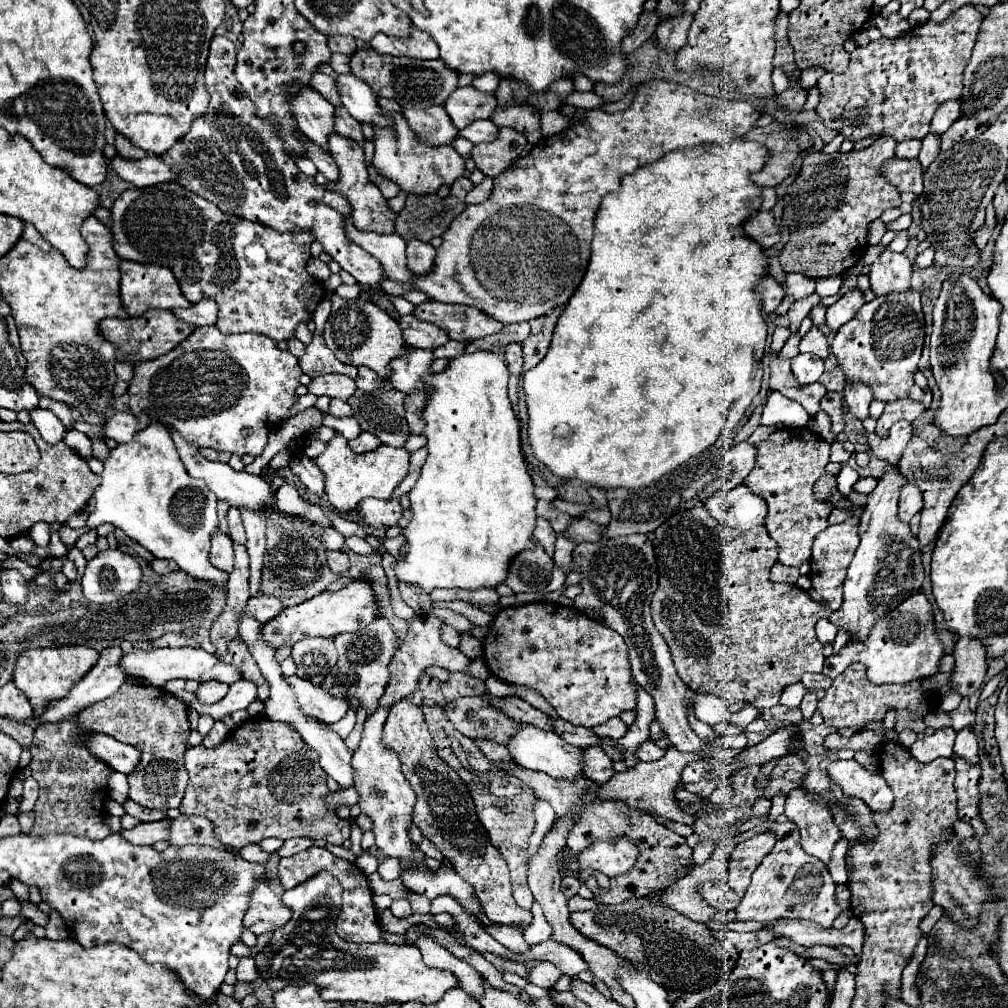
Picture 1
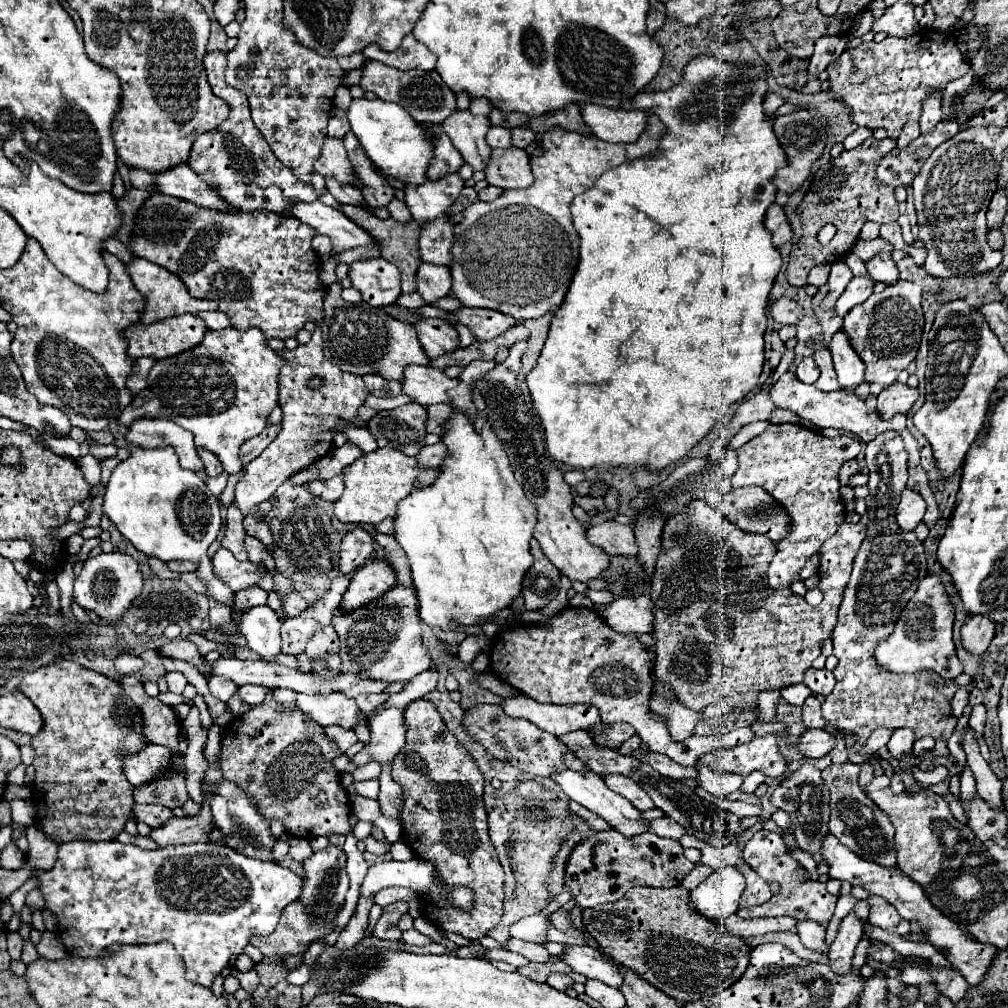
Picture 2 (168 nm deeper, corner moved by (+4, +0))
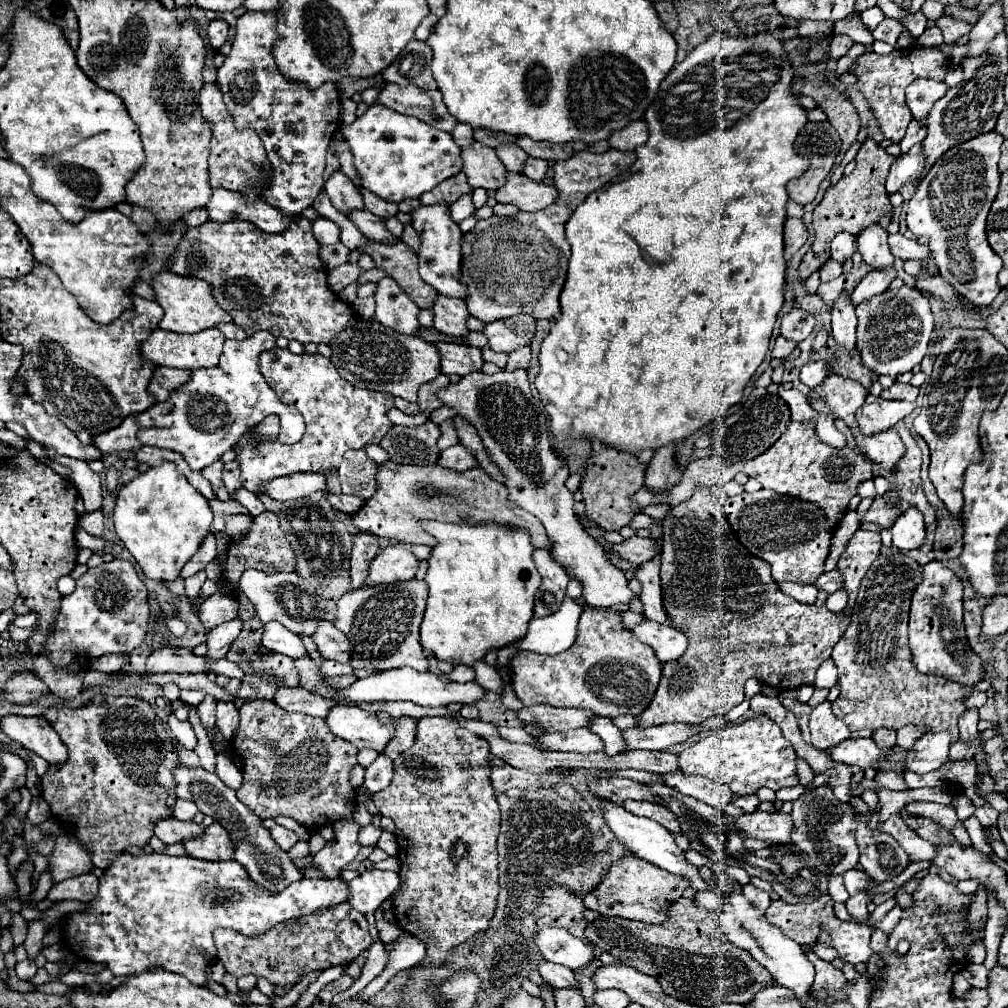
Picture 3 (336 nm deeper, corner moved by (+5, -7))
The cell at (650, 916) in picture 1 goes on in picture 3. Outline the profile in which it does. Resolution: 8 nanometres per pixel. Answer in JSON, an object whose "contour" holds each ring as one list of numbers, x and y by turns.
{"contour":[[679,898,671,910,669,920,655,926,625,918,595,918,587,930,585,938,591,940,603,952,621,958,623,964,657,978,663,990,683,1002,699,1006,715,1006,721,1002,751,1002,763,986,773,982,771,974,747,950,737,948,727,942,727,936,713,926,711,912,697,906,693,900]]}

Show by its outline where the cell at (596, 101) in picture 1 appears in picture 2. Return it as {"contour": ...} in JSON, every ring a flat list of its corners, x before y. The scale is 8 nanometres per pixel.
{"contour":[[706,55,690,61,688,67,684,67,684,81,678,87,660,93,638,93,618,107,624,111,652,109,668,127,668,133,660,139,662,151,608,169,592,189,574,197,572,201,572,219,580,235,580,265,574,273,564,303,552,317,550,333,542,347,542,355,538,357,538,365,524,379,532,395,534,411,540,415,546,433,548,453,554,461,570,465,572,469,608,465,644,467,646,471,656,473,684,459,696,443,700,443,720,421,730,415,732,405,742,401,758,385,764,365,764,311,774,277,782,267,780,253,772,245,772,235,764,229,762,221,776,195,772,177,776,175,778,167,786,165,786,155,772,131,772,121,764,119,762,101,766,95,766,75,768,73,758,65,736,65]]}

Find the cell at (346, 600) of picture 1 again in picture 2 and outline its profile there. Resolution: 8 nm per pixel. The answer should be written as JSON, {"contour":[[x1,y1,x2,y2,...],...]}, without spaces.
{"contour":[[384,559,370,561,362,569,356,571,338,609,340,611,356,611,364,603,370,603,372,599,390,591,394,587,394,583,396,583,396,577,394,577,390,563,386,563]]}

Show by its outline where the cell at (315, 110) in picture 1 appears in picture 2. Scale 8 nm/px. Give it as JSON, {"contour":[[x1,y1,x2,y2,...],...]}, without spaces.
{"contour":[[324,137,324,147,322,147,322,155,320,159,316,161,316,167,314,167,322,177,328,177,328,175,334,175,340,183,352,183,352,165,346,157,346,151,344,151,344,145,342,145,342,139,340,137]]}

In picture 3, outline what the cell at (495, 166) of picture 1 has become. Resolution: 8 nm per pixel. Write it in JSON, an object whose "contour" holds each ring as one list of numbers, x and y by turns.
{"contour":[[507,174,505,186,495,192,497,202,507,202,523,212,539,212,559,198,559,190,549,184,529,180,525,174]]}

